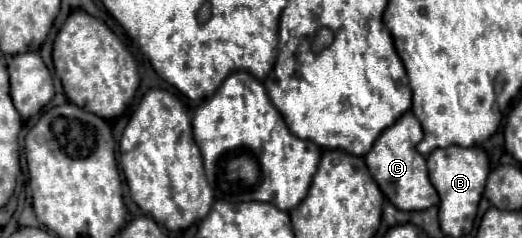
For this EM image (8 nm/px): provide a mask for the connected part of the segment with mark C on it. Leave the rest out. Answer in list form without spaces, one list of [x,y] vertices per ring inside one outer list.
[[[407,111],[379,135],[371,151],[365,155],[365,165],[373,175],[373,179],[377,181],[377,185],[381,187],[381,191],[395,207],[403,211],[421,211],[437,203],[437,191],[433,191],[433,185],[429,183],[425,157],[415,149],[415,145],[421,139],[423,131],[419,121],[411,111]]]

